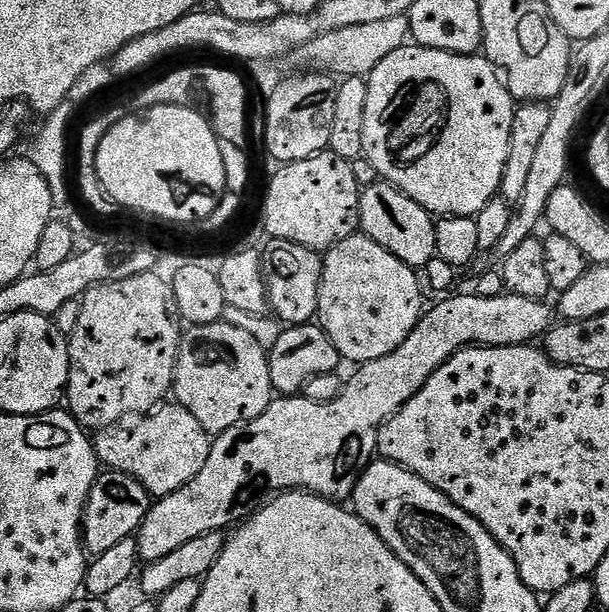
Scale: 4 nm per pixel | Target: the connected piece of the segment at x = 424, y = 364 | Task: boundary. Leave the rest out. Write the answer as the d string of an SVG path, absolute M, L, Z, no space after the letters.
M509 293L500 297L469 294L451 294L446 297L451 299L436 304L431 311L429 308L418 320L404 345L400 345L400 349L388 357L361 364L355 370L358 372L350 380L345 380L342 394L335 403L317 403L305 397L278 397L251 423L241 423L217 436L210 444L208 465L204 465L204 469L200 469L200 473L196 473L196 477L192 477L184 489L176 489L176 493L161 496L144 517L136 532L139 560L143 564L155 563L160 561L160 557L168 557L168 553L180 549L180 545L185 545L195 537L204 537L204 533L225 532L226 527L233 528L239 520L249 519L267 502L268 497L279 493L303 490L311 495L320 495L323 499L349 500L363 471L375 458L378 434L383 423L392 418L405 403L412 401L420 389L424 389L428 377L432 377L440 365L447 363L457 351L463 351L465 347L525 347L533 344L549 332L556 319L551 304L549 307L546 301Z

